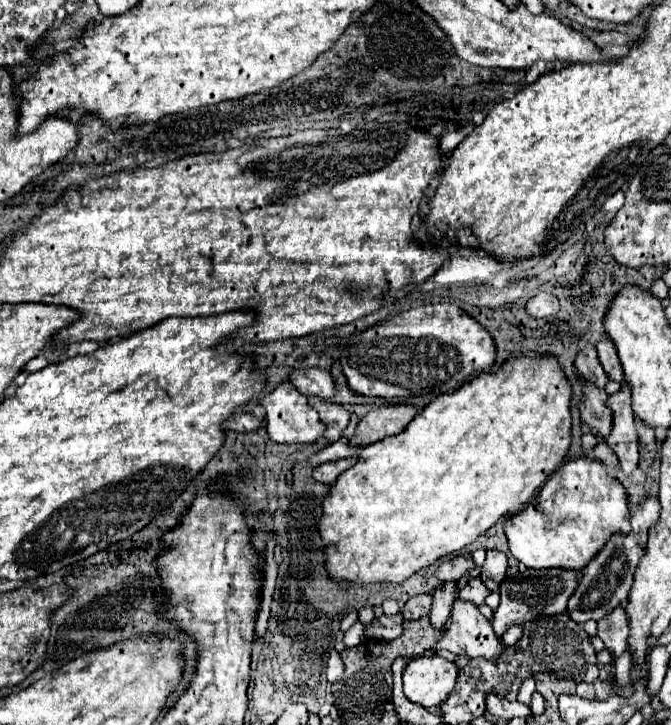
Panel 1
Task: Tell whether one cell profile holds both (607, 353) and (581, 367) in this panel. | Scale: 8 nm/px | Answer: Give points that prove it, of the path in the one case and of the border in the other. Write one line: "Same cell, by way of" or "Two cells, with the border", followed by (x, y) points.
Two cells, with the border (595, 346), (600, 363), (602, 364), (604, 371), (608, 374), (609, 379)

